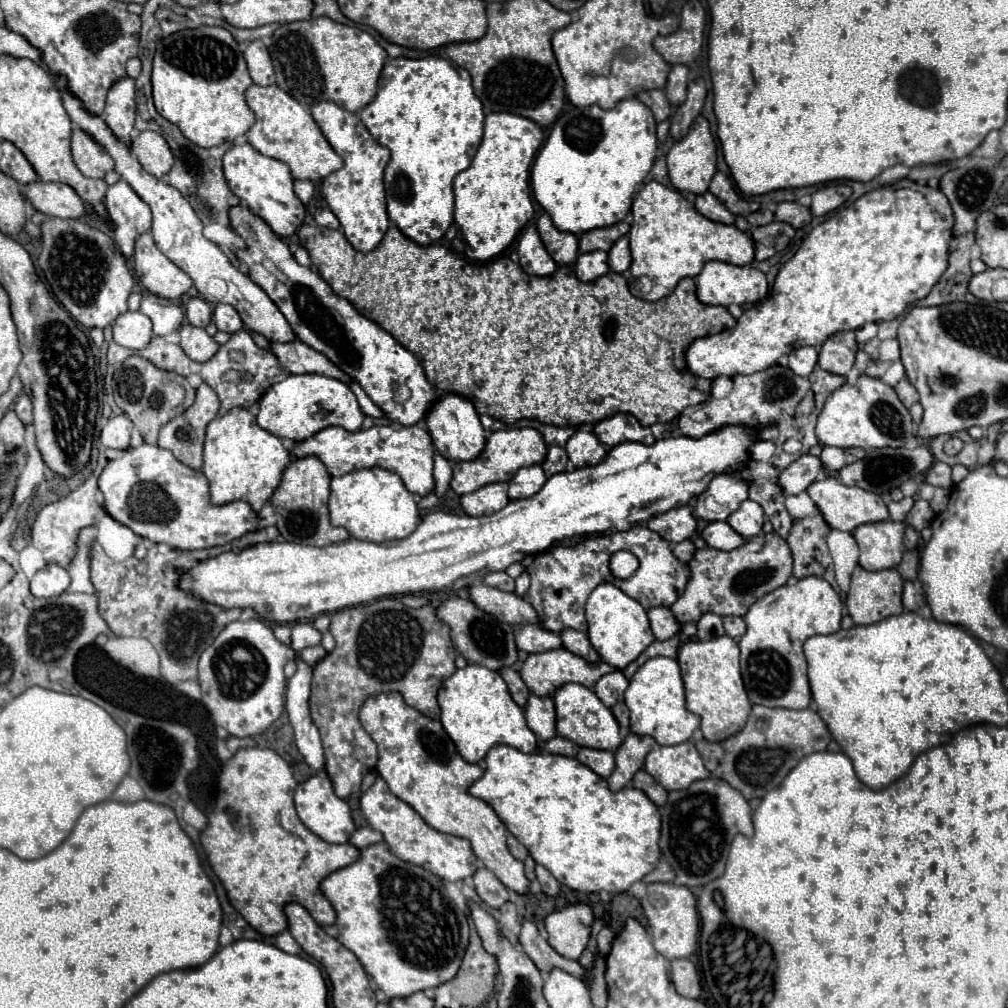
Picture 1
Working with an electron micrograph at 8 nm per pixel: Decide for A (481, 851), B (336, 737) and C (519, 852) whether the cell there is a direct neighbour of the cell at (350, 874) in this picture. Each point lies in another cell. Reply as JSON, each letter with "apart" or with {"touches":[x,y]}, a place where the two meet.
{"A":"apart","B":"apart","C":"apart"}

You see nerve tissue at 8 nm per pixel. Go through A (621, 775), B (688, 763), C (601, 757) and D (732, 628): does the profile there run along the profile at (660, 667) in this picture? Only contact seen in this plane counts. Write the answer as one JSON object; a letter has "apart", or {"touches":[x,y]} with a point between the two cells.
{"A":{"touches":[644,735]},"B":{"touches":[674,744]},"C":"apart","D":"apart"}

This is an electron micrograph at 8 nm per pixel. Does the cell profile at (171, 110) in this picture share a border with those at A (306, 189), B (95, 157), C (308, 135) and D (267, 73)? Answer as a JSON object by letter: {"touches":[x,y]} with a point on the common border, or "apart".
{"A":"apart","B":"apart","C":{"touches":[249,108]},"D":{"touches":[247,65]}}

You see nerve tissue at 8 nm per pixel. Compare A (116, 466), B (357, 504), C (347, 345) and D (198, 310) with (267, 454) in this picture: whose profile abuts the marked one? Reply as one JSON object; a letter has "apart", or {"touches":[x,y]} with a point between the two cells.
{"A":{"touches":[227,503]},"B":"apart","C":"apart","D":"apart"}

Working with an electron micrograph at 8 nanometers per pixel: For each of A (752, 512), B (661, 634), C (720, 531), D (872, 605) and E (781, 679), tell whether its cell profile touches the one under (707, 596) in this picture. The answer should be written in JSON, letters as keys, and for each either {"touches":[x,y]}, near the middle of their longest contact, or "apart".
{"A":{"touches":[753,536]},"B":{"touches":[674,616]},"C":{"touches":[725,550]},"D":"apart","E":{"touches":[763,596]}}

